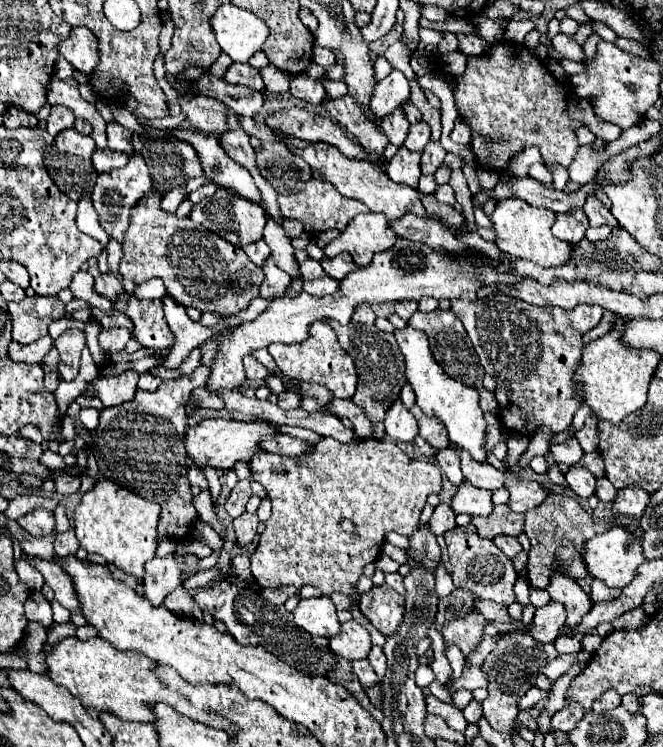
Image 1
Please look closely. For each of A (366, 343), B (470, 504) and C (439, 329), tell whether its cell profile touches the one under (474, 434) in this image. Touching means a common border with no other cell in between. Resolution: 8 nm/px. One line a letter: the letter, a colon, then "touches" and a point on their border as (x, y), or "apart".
A: touches (403, 358)
B: apart
C: touches (436, 361)

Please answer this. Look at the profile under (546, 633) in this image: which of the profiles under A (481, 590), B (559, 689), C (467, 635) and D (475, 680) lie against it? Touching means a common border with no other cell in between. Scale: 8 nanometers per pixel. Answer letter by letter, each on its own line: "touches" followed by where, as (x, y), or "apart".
A: apart
B: apart
C: apart
D: apart

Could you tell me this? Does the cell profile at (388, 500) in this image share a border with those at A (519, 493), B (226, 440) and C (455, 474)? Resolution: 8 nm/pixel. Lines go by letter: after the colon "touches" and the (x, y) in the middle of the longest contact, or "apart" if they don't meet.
A: apart
B: touches (252, 456)
C: touches (438, 465)

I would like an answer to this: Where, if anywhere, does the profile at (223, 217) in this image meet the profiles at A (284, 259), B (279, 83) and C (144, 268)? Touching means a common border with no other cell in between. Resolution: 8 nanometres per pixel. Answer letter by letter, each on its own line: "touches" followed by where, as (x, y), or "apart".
A: touches (264, 225)
B: apart
C: touches (214, 233)

